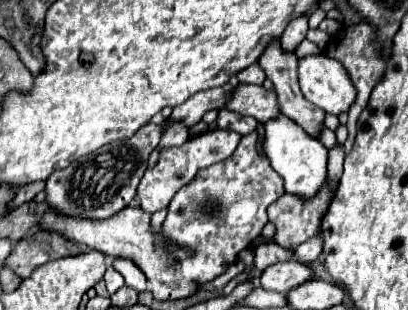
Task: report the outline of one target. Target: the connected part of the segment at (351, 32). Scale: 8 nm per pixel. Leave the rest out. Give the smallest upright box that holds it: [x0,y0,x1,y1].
[325,22,385,154]

